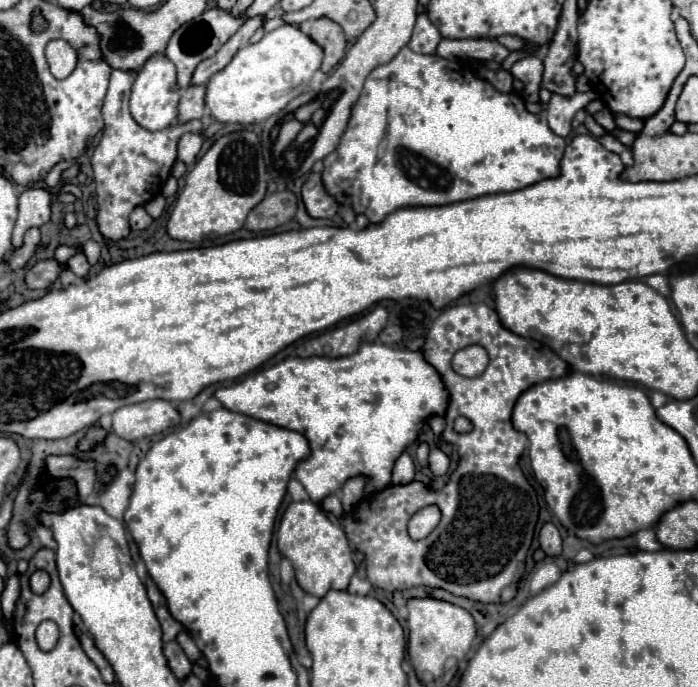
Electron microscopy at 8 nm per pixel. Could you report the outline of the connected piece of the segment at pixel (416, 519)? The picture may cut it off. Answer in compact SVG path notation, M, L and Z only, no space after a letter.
M430 505L416 512L408 522L408 533L412 539L424 539L440 523L440 509Z

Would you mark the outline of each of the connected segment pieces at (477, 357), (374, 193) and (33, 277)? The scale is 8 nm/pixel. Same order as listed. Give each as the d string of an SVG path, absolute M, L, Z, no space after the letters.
M476 345L460 349L452 359L454 371L464 377L482 375L486 365L488 365L488 353L484 351L484 347L476 347Z
M404 47L390 63L376 67L366 77L364 89L362 89L358 101L352 105L352 115L350 115L350 121L346 125L346 131L340 137L338 147L322 159L322 163L324 163L322 183L324 183L324 189L328 191L328 195L332 195L340 205L352 207L354 213L366 215L370 219L370 223L376 225L376 223L384 221L396 209L424 207L424 205L450 205L450 203L468 201L468 199L476 199L476 197L490 195L490 193L518 191L518 189L530 187L538 181L552 179L552 177L560 175L560 159L564 157L564 147L566 147L566 141L550 131L550 127L548 127L548 123L542 115L534 115L534 113L526 111L522 97L518 97L514 93L512 95L498 93L488 81L478 79L466 63L448 61L448 59L438 57L438 55L420 55L420 53L414 53L408 47Z
M50 259L50 261L38 261L38 263L28 271L28 275L26 275L26 285L28 285L30 289L46 289L46 287L50 287L50 285L54 283L54 279L60 275L62 269L64 269L64 267L62 267L58 261L54 261L54 259Z

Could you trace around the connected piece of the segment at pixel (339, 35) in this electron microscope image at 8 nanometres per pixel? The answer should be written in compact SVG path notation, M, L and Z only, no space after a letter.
M316 19L312 21L310 29L308 29L308 37L318 43L324 51L324 59L322 59L322 71L330 73L344 57L346 53L346 39L344 39L344 31L340 25L336 25L330 19Z

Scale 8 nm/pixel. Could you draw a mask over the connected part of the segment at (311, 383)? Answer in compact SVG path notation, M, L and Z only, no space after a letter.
M362 343L354 355L338 359L286 357L284 361L268 369L260 369L238 383L220 387L214 397L234 413L298 431L308 439L310 455L296 465L294 477L304 485L314 503L320 503L326 495L338 491L346 479L356 475L366 475L370 479L364 497L390 485L394 461L412 441L416 441L424 419L430 415L444 415L448 405L448 393L444 391L438 371L424 361L420 351L408 351L407 348L384 343Z

